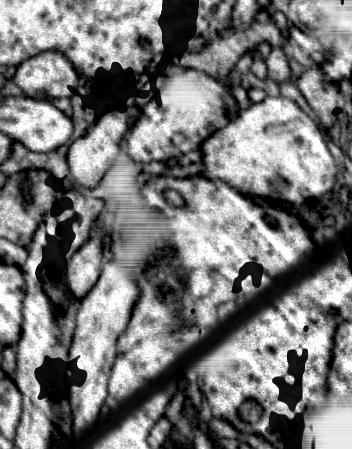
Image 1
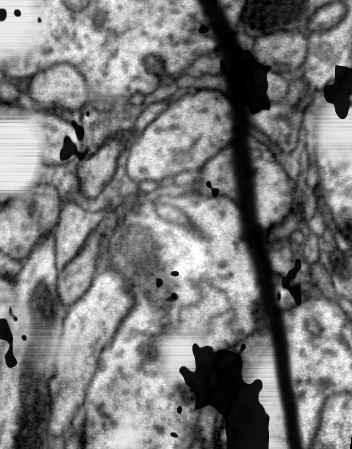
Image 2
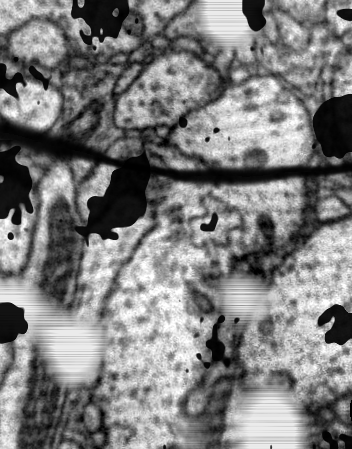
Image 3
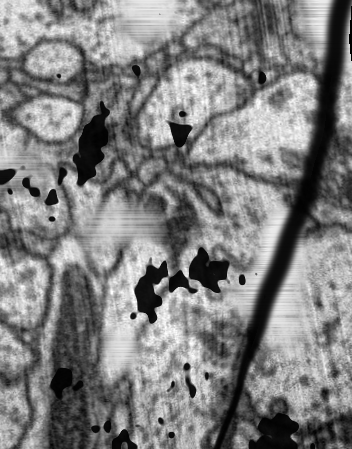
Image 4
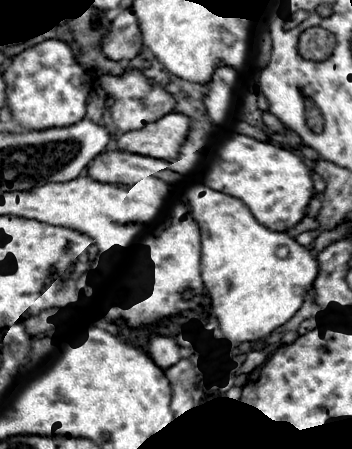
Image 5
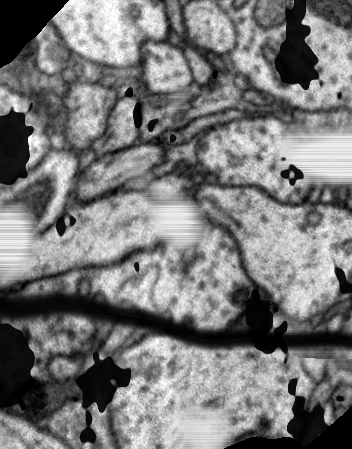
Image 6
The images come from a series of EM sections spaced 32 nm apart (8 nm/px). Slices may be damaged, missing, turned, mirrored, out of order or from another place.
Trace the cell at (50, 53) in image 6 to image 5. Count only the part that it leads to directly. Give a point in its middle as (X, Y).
(123, 40)

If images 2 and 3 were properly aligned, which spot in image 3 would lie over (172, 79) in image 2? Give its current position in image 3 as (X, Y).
(151, 39)

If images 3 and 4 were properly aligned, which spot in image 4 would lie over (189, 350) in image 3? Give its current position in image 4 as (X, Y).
(206, 394)

